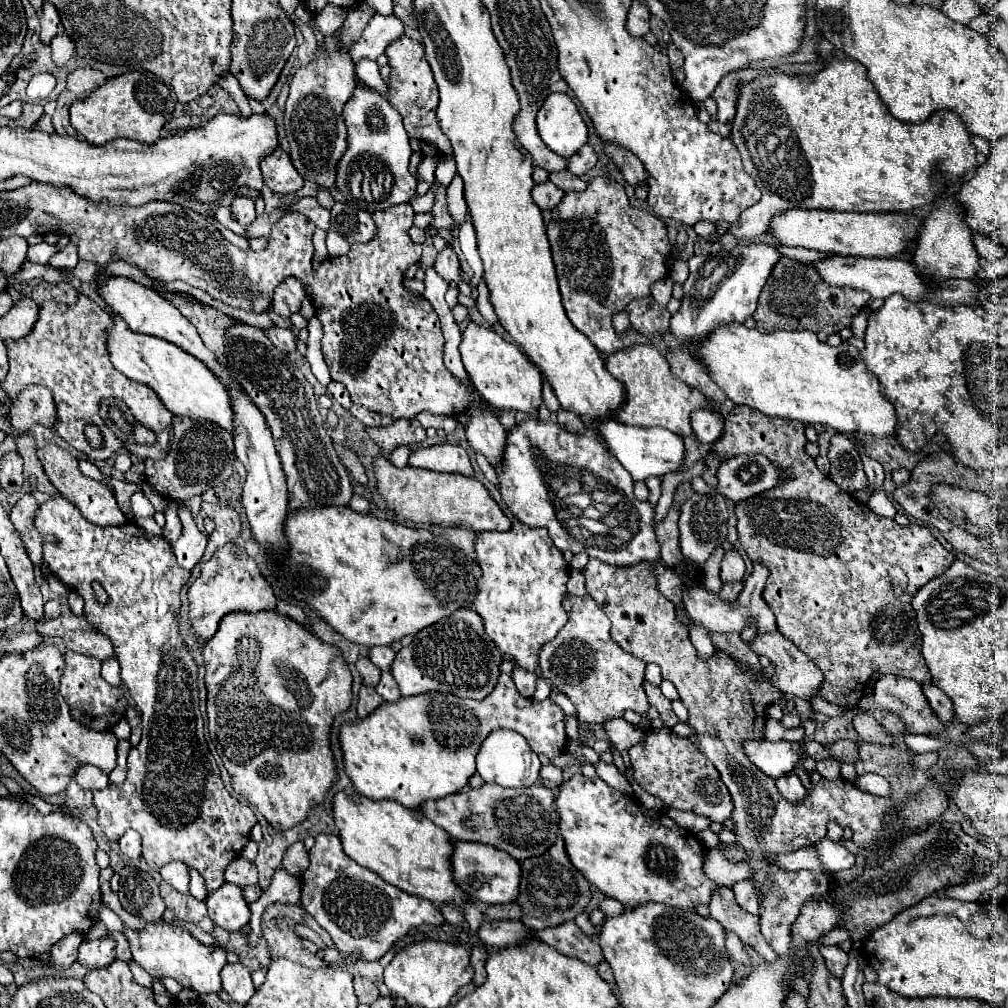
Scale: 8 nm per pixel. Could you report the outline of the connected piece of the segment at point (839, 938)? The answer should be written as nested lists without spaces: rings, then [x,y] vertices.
[[[836,928],[836,930],[830,930],[830,934],[826,934],[826,938],[822,938],[822,944],[840,944],[848,940],[848,932],[844,928]]]

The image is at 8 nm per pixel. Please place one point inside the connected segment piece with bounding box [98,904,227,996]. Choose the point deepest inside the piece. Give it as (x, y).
(161, 950)

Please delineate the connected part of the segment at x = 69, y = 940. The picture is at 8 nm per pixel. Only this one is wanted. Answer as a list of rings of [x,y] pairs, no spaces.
[[[68,934],[60,942],[56,942],[50,948],[50,962],[46,966],[50,968],[68,968],[76,958],[78,958],[78,946],[82,944],[84,936],[82,934]]]

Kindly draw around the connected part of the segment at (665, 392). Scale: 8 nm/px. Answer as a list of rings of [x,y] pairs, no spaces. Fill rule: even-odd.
[[[630,346],[604,358],[606,370],[624,384],[624,404],[614,410],[612,418],[632,426],[660,426],[678,436],[690,436],[690,410],[706,406],[706,398],[686,382],[672,376],[664,356],[654,346]]]

